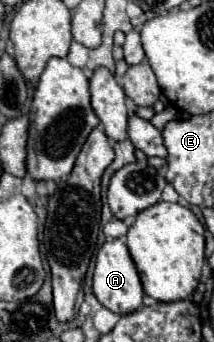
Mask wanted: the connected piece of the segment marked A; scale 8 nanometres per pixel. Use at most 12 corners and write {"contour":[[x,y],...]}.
{"contour":[[121,238],[97,254],[97,300],[129,314],[143,306],[143,286]]}

